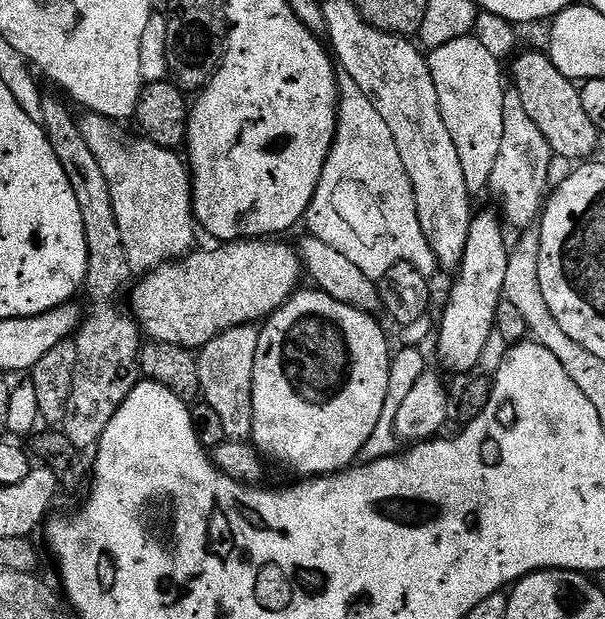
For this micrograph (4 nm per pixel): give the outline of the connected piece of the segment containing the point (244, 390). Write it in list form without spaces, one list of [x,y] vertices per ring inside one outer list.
[[[240,324],[211,338],[197,356],[199,366],[199,382],[204,403],[215,410],[219,422],[223,425],[223,434],[227,440],[249,440],[253,434],[253,371],[255,370],[255,354],[259,350],[259,331],[252,324]]]

